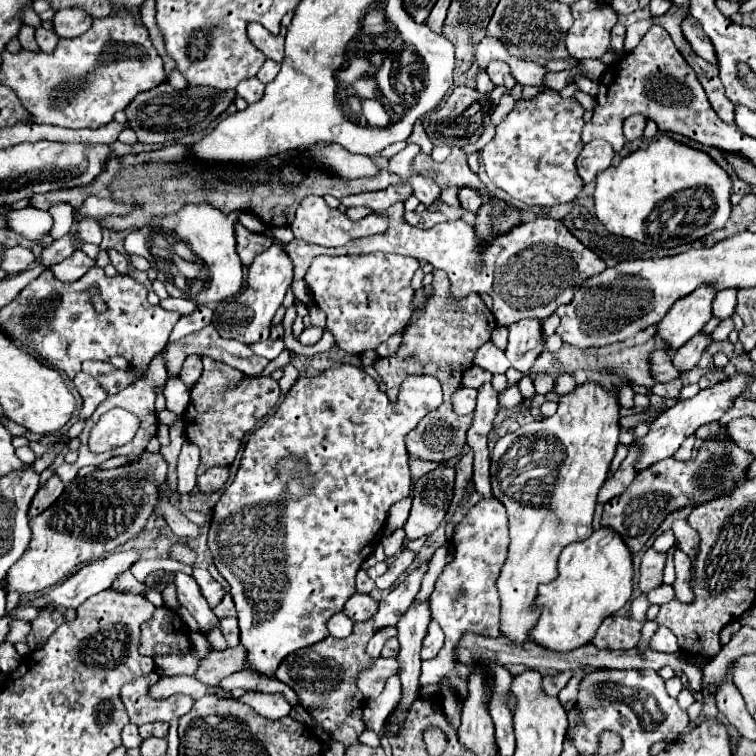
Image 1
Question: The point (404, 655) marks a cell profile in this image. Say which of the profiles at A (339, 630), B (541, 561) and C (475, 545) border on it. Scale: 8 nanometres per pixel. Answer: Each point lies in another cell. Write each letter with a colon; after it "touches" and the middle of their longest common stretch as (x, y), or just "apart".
A: apart
B: apart
C: touches (420, 674)

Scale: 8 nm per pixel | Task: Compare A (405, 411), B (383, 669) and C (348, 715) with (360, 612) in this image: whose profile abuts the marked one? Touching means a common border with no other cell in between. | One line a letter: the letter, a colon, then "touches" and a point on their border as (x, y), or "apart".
A: touches (347, 600)
B: apart
C: touches (363, 621)

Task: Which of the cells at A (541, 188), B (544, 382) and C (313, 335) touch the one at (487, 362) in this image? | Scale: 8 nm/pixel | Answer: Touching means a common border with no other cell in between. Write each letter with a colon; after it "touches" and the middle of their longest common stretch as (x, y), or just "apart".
A: apart
B: apart
C: apart

